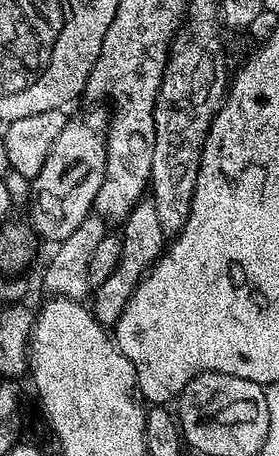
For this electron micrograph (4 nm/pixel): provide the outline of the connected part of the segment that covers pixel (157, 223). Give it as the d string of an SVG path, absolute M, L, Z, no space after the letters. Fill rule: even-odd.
M144 200L136 204L127 221L122 223L121 260L117 260L117 268L113 268L113 276L105 280L105 284L94 287L95 306L93 313L96 322L104 328L114 327L119 317L125 312L135 290L143 283L143 279L151 272L152 266L159 261L165 250L165 235L161 228L161 220L157 220L157 208L154 201Z

